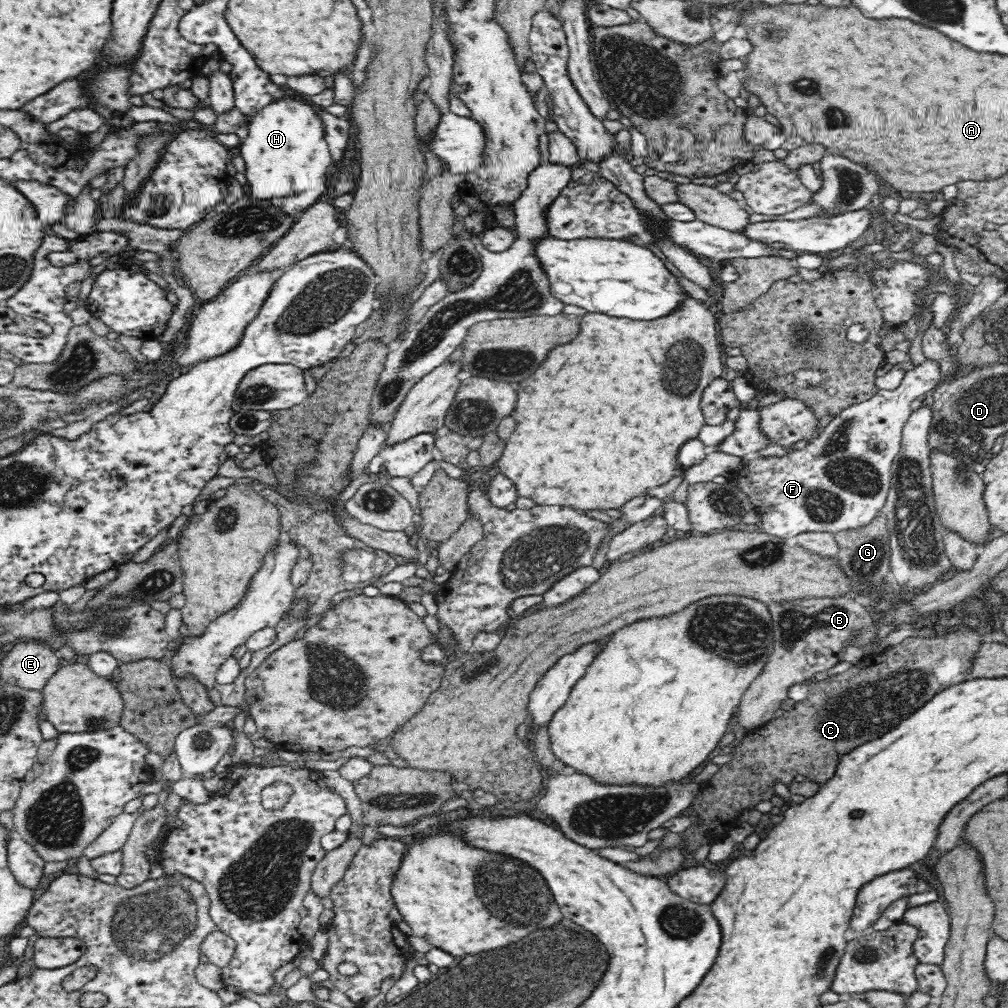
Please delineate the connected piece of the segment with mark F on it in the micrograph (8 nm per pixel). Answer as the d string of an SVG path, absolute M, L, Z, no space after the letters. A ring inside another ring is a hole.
M926 358L924 363L905 372L898 388L892 391L879 389L868 400L861 400L842 409L842 412L821 430L820 436L801 449L787 452L782 458L746 459L742 468L731 479L749 497L754 510L758 510L764 532L792 542L802 532L831 532L840 535L845 531L866 527L880 511L883 511L887 503L891 469L902 445L904 424L913 411L910 403L920 396L923 397L928 390L938 388L941 376L939 364Z

